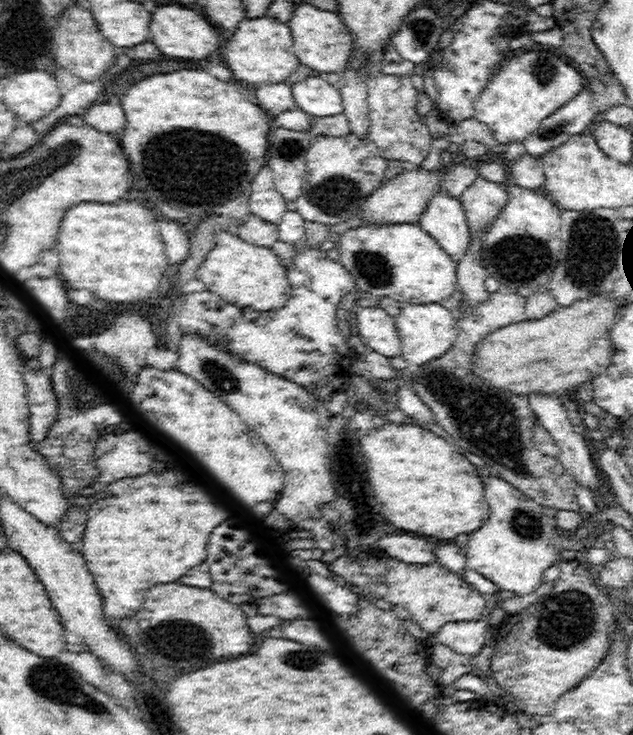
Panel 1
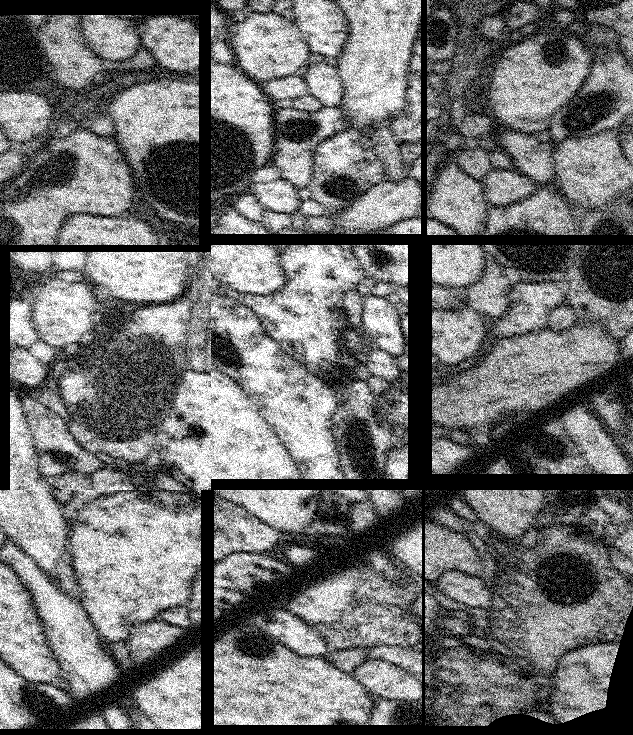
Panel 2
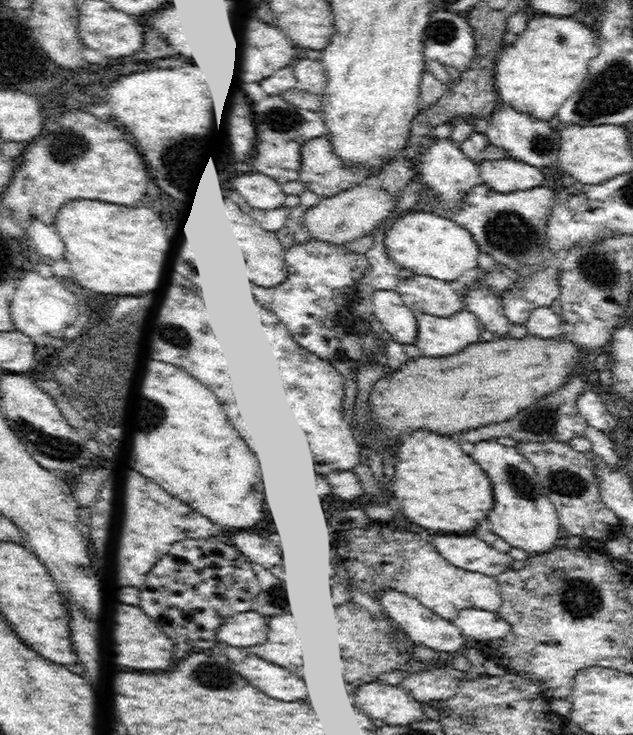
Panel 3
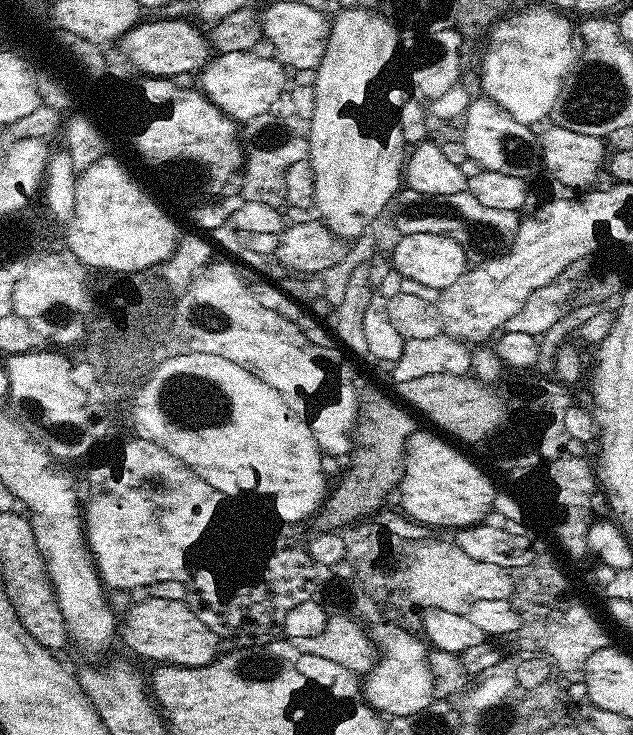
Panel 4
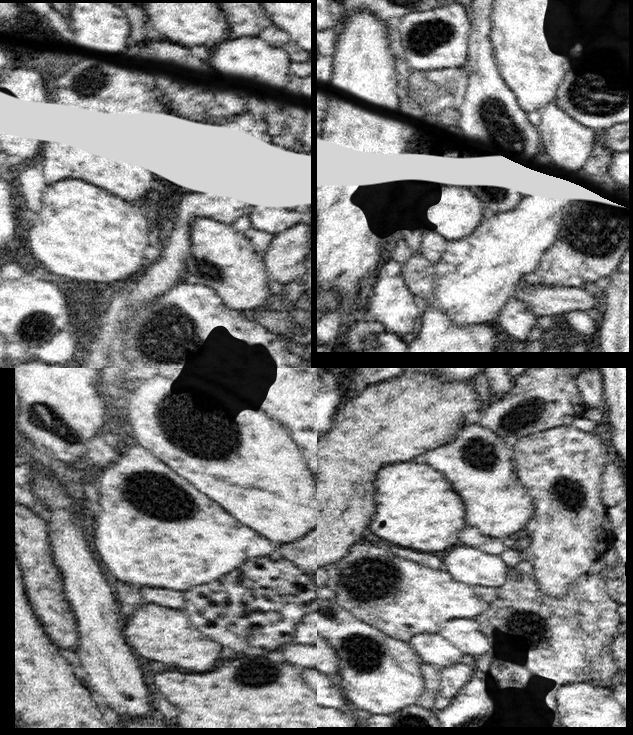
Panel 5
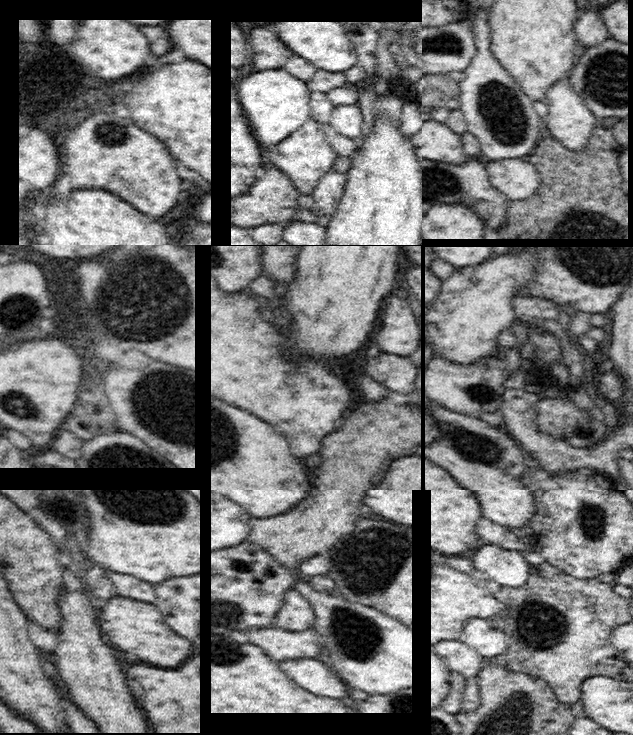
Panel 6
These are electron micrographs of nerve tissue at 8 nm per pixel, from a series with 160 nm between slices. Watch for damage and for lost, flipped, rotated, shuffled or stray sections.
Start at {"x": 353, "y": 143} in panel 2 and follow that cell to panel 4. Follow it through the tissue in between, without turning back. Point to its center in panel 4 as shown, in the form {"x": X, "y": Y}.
{"x": 301, "y": 181}

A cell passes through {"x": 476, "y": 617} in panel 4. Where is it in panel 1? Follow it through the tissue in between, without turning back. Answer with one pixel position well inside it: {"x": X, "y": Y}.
{"x": 469, "y": 637}

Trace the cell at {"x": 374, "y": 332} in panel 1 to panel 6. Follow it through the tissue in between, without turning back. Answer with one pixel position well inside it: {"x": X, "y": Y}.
{"x": 401, "y": 334}

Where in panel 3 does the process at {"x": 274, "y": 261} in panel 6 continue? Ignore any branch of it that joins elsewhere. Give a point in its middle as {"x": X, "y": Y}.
{"x": 355, "y": 213}

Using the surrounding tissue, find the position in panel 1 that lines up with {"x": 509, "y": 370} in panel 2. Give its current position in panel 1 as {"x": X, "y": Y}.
{"x": 482, "y": 371}

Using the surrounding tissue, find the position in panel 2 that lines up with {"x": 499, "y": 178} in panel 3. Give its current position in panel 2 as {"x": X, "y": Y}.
{"x": 501, "y": 185}

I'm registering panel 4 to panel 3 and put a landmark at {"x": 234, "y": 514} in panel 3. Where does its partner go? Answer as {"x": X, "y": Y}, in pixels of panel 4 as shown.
{"x": 291, "y": 500}

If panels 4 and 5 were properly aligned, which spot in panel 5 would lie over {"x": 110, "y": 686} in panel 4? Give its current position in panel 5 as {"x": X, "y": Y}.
{"x": 119, "y": 693}

